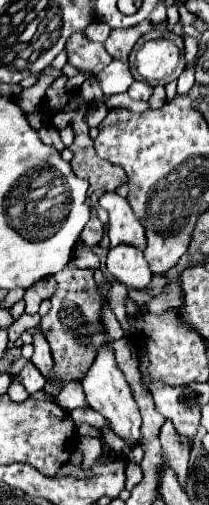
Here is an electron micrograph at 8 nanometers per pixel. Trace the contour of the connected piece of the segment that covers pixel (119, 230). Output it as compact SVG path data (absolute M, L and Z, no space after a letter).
M106 192L100 198L100 204L104 210L108 210L108 216L110 216L110 224L108 224L110 248L128 244L138 250L144 250L144 244L146 244L144 226L132 212L128 200L118 196L116 192Z

